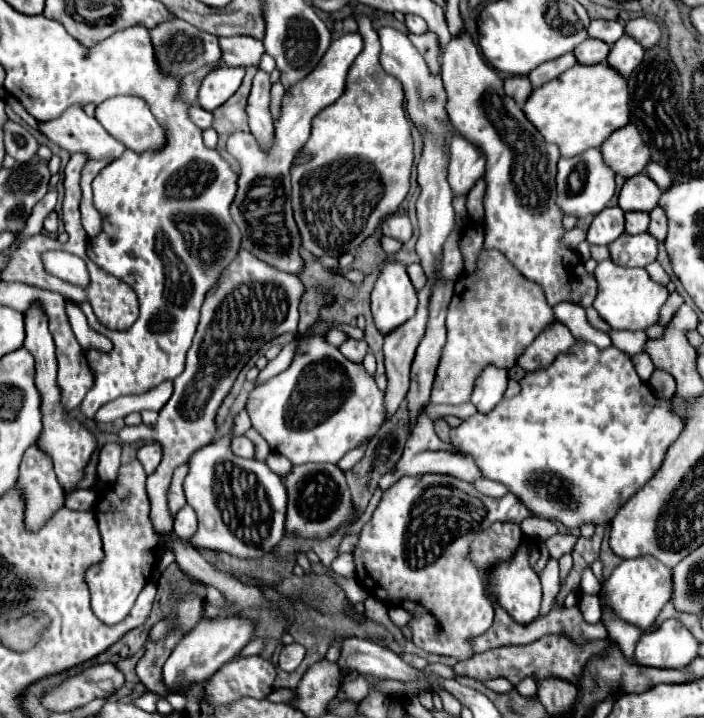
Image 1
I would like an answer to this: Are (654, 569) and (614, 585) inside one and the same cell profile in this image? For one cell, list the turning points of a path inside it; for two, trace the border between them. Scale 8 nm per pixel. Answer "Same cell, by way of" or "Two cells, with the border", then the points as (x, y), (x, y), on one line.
Same cell, by way of (637, 583)

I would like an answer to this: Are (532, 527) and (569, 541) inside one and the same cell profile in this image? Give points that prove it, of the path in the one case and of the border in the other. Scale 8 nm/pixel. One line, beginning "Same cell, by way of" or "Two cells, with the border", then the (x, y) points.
Two cells, with the border (544, 540), (552, 537), (553, 535), (556, 535), (556, 533), (558, 532)

